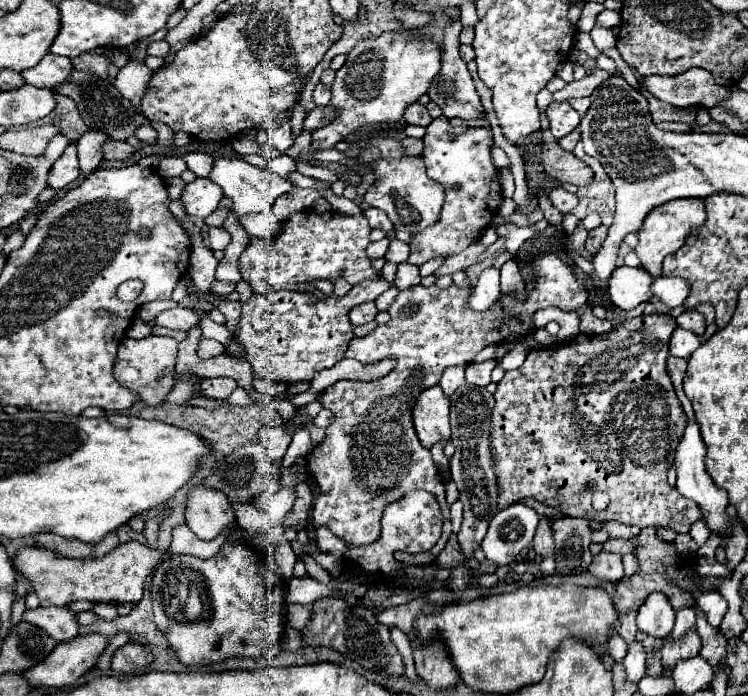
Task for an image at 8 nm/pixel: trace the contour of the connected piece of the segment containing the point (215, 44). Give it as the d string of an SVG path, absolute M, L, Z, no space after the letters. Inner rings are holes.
M242 12L242 14L236 14L236 20L216 20L214 28L212 28L206 36L196 38L194 42L190 42L186 48L182 48L182 50L176 54L176 58L174 58L174 62L172 62L170 66L166 66L166 68L154 72L154 76L152 76L150 84L148 84L148 90L146 90L144 98L142 98L142 114L144 114L148 120L160 120L160 122L168 124L174 132L178 132L178 130L188 132L190 136L194 136L194 138L198 138L198 140L228 140L228 138L234 138L236 134L240 134L242 130L256 128L256 126L264 124L266 120L276 118L278 114L292 110L292 108L298 104L300 94L302 94L302 88L304 88L304 84L300 84L300 76L292 76L292 70L278 68L276 64L264 64L264 62L258 62L258 60L254 58L254 54L250 52L248 42L246 42L246 36L244 36L244 28L246 28L246 24L248 24L248 14L244 14L244 12Z

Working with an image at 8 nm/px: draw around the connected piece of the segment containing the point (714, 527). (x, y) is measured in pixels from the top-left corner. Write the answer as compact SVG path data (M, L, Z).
M688 422L686 430L684 430L684 436L682 436L682 440L678 444L678 450L676 450L676 474L678 474L676 488L678 488L678 492L682 496L692 498L698 504L698 508L702 510L702 520L706 522L706 526L710 528L710 532L714 532L720 538L724 538L732 530L732 522L730 522L730 518L726 514L728 494L724 490L716 488L716 484L712 482L710 474L704 468L704 456L706 456L706 446L702 442L700 428L698 428L696 422Z

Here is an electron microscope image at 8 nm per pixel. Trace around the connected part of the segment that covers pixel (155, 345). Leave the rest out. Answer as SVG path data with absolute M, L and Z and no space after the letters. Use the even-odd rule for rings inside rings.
M146 336L142 340L124 338L118 352L116 352L116 364L114 364L114 378L130 388L136 390L142 398L142 402L154 406L162 404L166 400L166 394L174 386L174 364L178 356L178 342L170 336Z

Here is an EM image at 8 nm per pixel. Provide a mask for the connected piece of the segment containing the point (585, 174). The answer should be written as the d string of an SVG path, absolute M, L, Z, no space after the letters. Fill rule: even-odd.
M544 130L542 138L542 166L546 174L560 182L572 182L576 186L586 186L592 180L592 170L572 152L564 152L558 140Z

